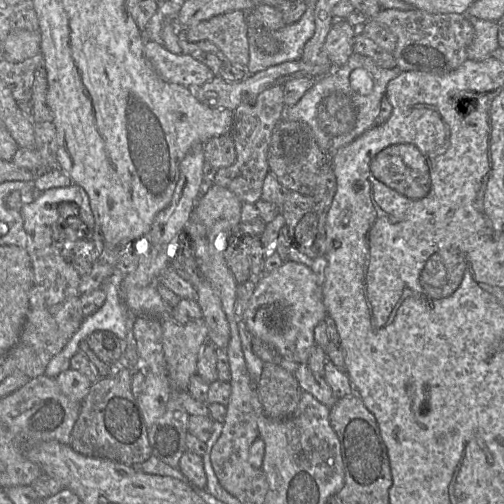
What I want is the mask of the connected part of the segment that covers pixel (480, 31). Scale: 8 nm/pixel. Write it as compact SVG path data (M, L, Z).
M469 17L474 29L474 39L467 49L467 57L471 60L482 61L492 57L499 46L498 27L494 21Z

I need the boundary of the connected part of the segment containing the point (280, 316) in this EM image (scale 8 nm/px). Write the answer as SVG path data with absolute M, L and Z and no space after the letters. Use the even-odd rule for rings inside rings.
M287 260L276 270L257 279L244 322L252 336L273 347L282 358L303 364L308 363L316 346L315 327L326 317L323 284L318 282L310 267Z

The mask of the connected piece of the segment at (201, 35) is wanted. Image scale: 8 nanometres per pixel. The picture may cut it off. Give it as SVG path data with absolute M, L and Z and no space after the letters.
M236 10L201 21L197 25L187 28L186 34L190 42L211 41L218 47L223 60L246 67L249 62L248 30L247 11Z

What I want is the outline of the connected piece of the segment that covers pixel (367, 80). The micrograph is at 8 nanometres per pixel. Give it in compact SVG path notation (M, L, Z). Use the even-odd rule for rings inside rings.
M353 53L347 63L317 79L314 85L295 105L287 107L284 118L290 121L306 123L311 128L321 151L331 157L339 148L351 143L375 125L375 120L380 112L382 98L386 95L386 87L389 81L401 72L397 66L385 69L378 66L371 58Z

